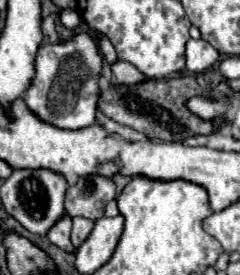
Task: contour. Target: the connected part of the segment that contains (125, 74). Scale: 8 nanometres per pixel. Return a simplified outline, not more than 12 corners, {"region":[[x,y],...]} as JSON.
{"region":[[118,61],[112,73],[120,85],[148,81],[130,63]]}

